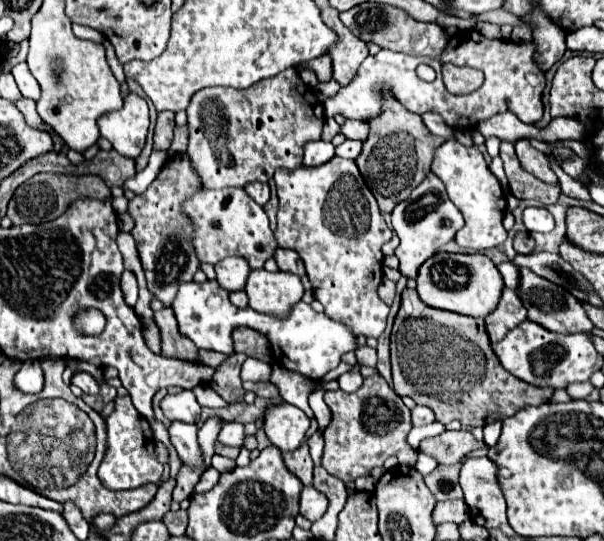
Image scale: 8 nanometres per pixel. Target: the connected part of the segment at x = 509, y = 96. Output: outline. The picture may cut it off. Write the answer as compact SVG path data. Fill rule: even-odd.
M475 30L469 32L459 32L449 38L445 52L441 58L427 58L427 56L410 56L381 49L374 56L367 56L363 64L357 70L357 76L343 86L335 96L329 96L325 100L325 116L335 116L341 114L343 118L355 118L355 120L371 120L381 114L383 108L383 88L391 92L391 96L401 102L407 110L415 114L425 114L433 112L439 114L447 126L451 128L465 128L465 122L469 126L479 124L481 120L489 120L491 116L499 112L513 112L519 120L527 124L535 124L543 116L543 102L541 94L545 88L545 72L539 68L539 64L533 60L535 54L535 44L533 42L511 42L511 40L489 40L481 36ZM419 62L431 64L437 72L437 78L433 82L423 82L417 78L415 68ZM451 62L455 66L469 66L477 68L485 74L485 82L479 90L465 94L465 96L455 96L449 94L443 78L441 78L441 64Z

